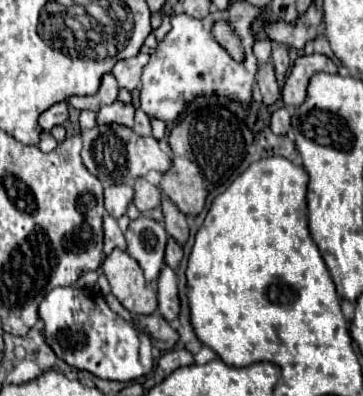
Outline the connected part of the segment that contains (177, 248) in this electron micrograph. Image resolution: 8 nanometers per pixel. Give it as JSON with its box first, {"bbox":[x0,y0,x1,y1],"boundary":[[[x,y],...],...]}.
{"bbox":[165,237,183,269],"boundary":[[[169,237],[167,247],[165,247],[165,263],[167,263],[171,269],[177,269],[181,257],[183,257],[183,247],[181,247],[173,237]]]}

